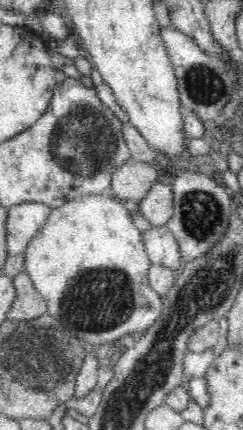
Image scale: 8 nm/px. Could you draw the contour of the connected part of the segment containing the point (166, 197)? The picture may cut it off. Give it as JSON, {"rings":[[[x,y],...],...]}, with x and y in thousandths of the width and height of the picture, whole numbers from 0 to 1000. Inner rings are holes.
{"rings":[[[646,423],[597,465],[572,474],[576,495],[630,521],[654,528],[695,519],[716,507],[716,447],[700,428]]]}

